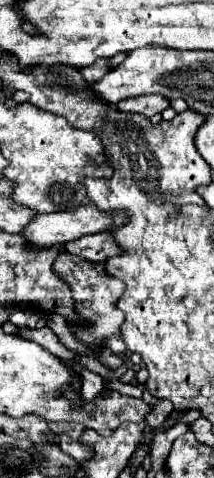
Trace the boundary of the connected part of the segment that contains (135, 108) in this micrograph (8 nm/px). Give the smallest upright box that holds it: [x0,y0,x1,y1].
[117,94,169,116]

